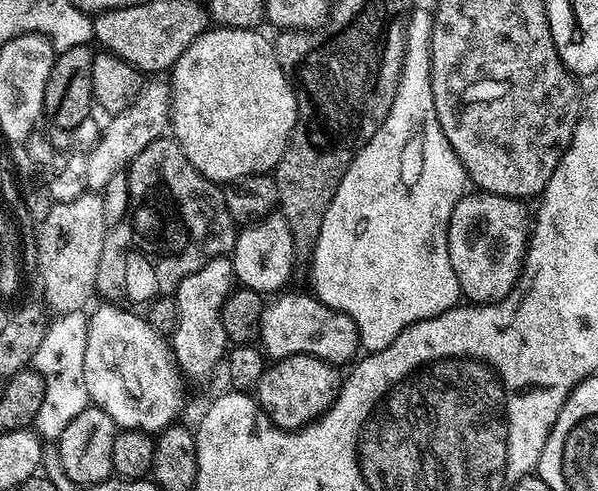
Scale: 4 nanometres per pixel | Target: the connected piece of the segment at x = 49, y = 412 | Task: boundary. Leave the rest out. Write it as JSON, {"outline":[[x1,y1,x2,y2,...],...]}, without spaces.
{"outline":[[72,310,67,318,54,322,40,342,31,362,44,382,44,400,34,417,33,429,39,437,56,440,68,426,90,405,90,393,84,379,84,353,87,348,89,315,83,310]]}

